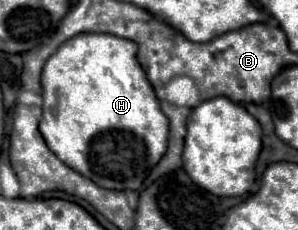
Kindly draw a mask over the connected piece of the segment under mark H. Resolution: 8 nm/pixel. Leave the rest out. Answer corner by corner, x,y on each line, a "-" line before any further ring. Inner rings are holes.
79,34
63,42
47,60
41,76
43,120
39,130
55,156
101,188
139,190
147,174
167,150
169,120
161,112
153,86
135,62
135,42
113,34

